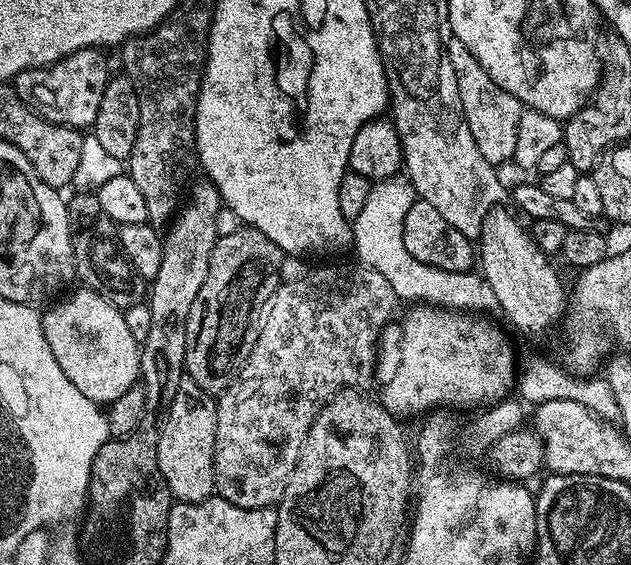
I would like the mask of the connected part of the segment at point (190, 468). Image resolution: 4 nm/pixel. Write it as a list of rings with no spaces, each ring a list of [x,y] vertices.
[[[184,377],[163,418],[157,443],[157,474],[166,492],[179,503],[202,503],[214,494],[213,458],[219,404],[197,382]]]

